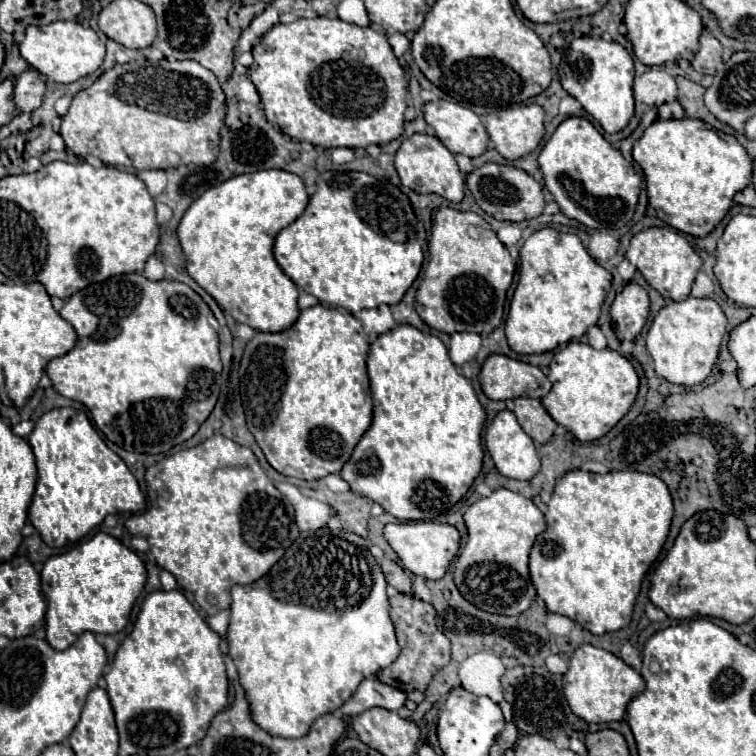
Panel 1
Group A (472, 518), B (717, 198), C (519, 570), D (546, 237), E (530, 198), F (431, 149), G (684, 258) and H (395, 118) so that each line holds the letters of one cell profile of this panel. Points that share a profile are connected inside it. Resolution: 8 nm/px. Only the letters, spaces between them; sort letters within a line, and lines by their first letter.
A C
B
D
E
F
G
H

